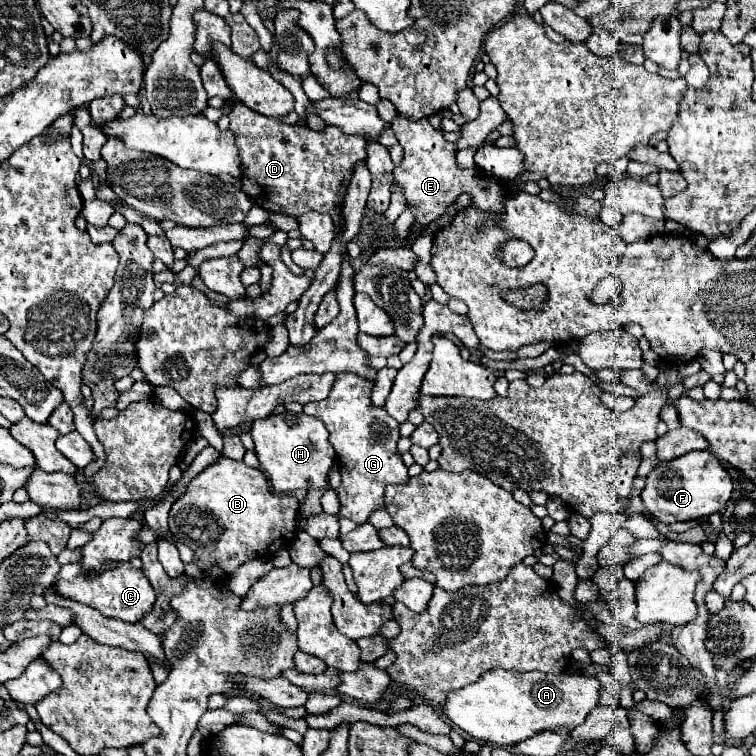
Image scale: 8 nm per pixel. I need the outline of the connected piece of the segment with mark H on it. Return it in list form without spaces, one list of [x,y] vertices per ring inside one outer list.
[[[285,411],[279,415],[269,415],[261,421],[253,421],[249,433],[255,441],[257,461],[269,475],[269,483],[275,493],[325,485],[325,473],[335,461],[335,451],[329,443],[325,425],[317,417]]]

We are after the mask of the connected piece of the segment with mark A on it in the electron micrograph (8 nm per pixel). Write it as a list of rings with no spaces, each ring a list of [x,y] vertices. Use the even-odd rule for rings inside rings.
[[[493,669],[485,675],[481,675],[479,681],[475,681],[469,687],[457,689],[449,693],[447,701],[443,703],[443,713],[453,725],[469,733],[477,741],[485,741],[491,745],[499,747],[509,747],[517,745],[541,731],[557,731],[557,729],[575,729],[579,727],[585,717],[591,713],[591,709],[599,701],[599,681],[595,677],[585,677],[585,675],[569,675],[569,673],[559,673],[559,675],[547,675],[547,673],[517,673],[517,671],[503,671],[503,669]]]

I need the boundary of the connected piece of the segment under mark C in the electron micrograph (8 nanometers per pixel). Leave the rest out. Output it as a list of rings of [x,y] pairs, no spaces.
[[[117,563],[117,567],[107,569],[107,571],[77,575],[73,581],[59,579],[53,587],[55,587],[57,595],[61,595],[65,599],[95,607],[107,617],[115,617],[115,619],[129,621],[129,623],[137,623],[151,609],[151,605],[155,601],[155,591],[153,591],[149,579],[145,577],[145,573],[141,569],[133,567],[131,563]]]

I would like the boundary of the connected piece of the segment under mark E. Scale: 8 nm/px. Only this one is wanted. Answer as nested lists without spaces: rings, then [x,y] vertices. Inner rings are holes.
[[[395,115],[391,129],[403,147],[403,161],[395,169],[395,181],[401,185],[409,205],[415,205],[415,225],[427,227],[437,217],[441,217],[447,207],[457,199],[459,193],[471,193],[473,205],[483,211],[501,211],[501,201],[507,195],[503,181],[489,177],[487,173],[473,169],[459,169],[455,163],[455,143],[447,143],[441,131],[433,129],[427,119],[409,121],[409,117]]]

